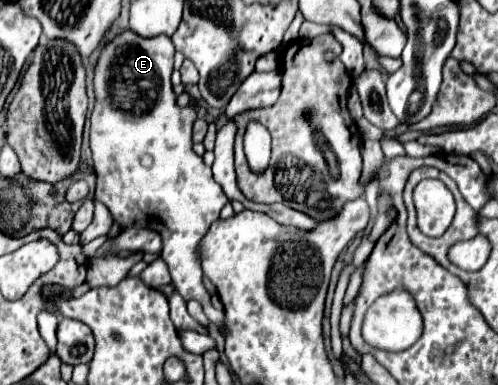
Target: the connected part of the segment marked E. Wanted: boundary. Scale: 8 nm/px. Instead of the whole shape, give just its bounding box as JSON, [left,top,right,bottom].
[90,30,228,332]

